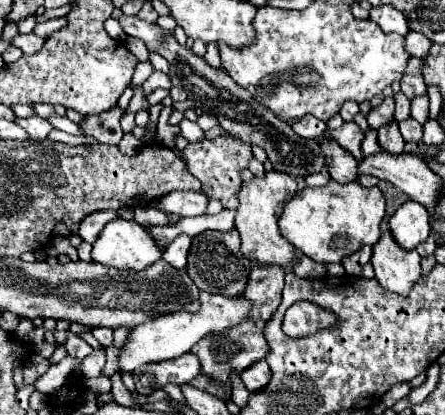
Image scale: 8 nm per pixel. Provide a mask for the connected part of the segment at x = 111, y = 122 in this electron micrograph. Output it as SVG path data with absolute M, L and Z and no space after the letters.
M115 105L111 111L105 111L101 115L89 115L83 117L81 123L81 131L85 137L93 137L99 143L109 143L109 145L119 145L123 131L121 131L121 117L123 117L125 109L121 109L119 105Z

